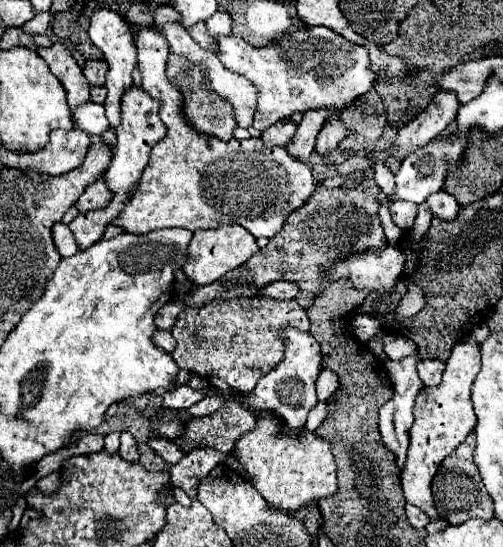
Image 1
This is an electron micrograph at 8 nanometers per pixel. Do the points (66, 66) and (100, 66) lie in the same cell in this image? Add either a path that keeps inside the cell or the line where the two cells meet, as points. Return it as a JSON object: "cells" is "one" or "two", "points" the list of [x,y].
{"cells":"two","points":[[82,67],[82,74],[85,76],[86,82],[89,82],[90,87]]}

